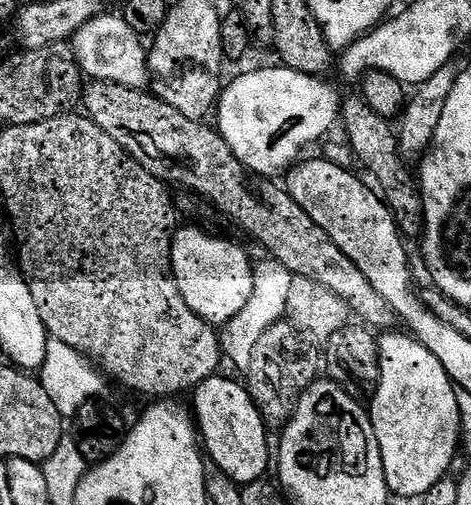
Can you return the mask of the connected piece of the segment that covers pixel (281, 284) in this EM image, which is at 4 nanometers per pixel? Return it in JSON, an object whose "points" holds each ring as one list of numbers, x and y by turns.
{"points":[[267,260,261,267,255,269,253,290,248,304,243,311,236,314,222,329,220,335,220,370,221,373,229,379,241,378,247,375,250,366,250,357,252,351,264,334,266,326,270,322,276,322,286,311,288,293,292,286,293,271,283,267,275,260]]}

